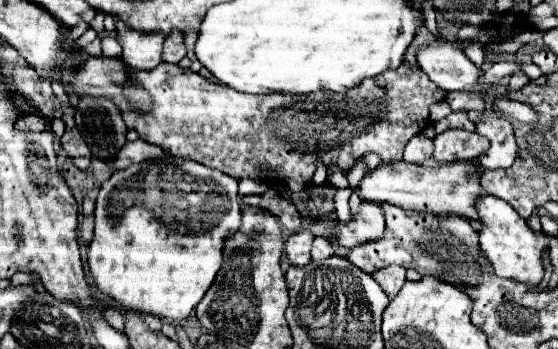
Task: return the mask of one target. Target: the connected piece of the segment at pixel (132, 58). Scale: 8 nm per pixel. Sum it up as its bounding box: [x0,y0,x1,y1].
[115,20,163,70]

